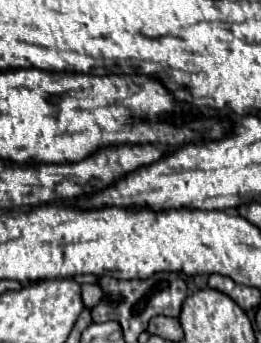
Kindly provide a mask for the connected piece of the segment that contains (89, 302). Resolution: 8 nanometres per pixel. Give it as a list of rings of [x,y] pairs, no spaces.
[[[84,284],[82,286],[82,300],[84,300],[84,306],[88,310],[92,310],[98,302],[102,302],[102,298],[106,298],[108,294],[98,286],[98,284]]]

